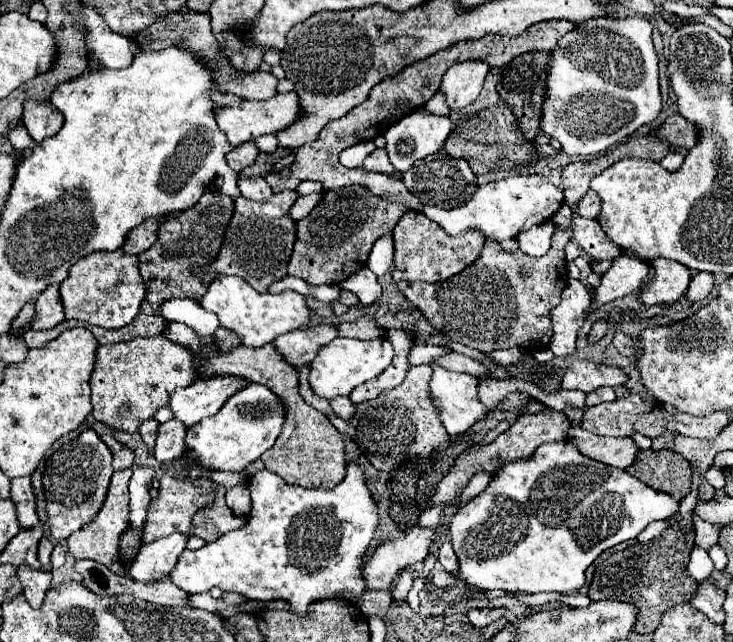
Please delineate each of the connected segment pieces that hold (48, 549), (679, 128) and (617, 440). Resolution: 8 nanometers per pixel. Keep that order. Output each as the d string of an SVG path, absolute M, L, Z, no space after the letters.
M42 537L42 539L40 539L38 559L40 559L40 563L42 563L44 567L50 567L50 553L52 553L52 547L54 547L54 543L52 543L50 539L46 539L46 537Z
M670 115L658 129L654 129L658 139L668 141L674 147L690 149L696 143L696 127L692 127L682 115Z
M580 425L570 427L568 439L576 443L580 453L584 453L586 457L618 469L626 469L638 453L638 447L630 437L602 437L588 433Z

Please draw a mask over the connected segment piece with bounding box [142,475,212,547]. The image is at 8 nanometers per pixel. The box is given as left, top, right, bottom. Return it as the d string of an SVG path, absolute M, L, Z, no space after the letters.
M164 475L160 479L158 497L152 499L148 505L148 515L146 515L146 523L144 523L144 531L142 531L142 547L148 543L154 543L156 539L180 532L183 527L187 527L187 533L190 533L194 511L198 511L208 501L212 501L212 495L208 495L208 491L192 485L190 479L176 479L176 477Z

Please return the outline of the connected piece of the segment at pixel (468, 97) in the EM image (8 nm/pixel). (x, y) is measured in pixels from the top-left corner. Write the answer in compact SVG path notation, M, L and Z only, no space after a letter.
M460 63L452 65L440 85L440 93L446 95L446 105L448 109L464 109L468 103L472 103L484 83L484 77L488 73L486 63Z

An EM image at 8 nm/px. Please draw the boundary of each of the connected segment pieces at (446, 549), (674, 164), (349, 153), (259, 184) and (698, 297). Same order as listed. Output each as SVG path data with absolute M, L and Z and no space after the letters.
M444 541L442 547L440 547L440 553L438 553L438 561L442 563L442 567L452 573L452 575L460 575L460 563L458 563L458 557L450 545L450 541Z
M668 153L668 155L660 161L660 165L662 165L666 171L676 171L676 169L682 165L682 161L684 161L684 155L680 155L680 153Z
M364 141L364 143L358 143L358 145L352 145L344 149L339 155L339 161L342 165L348 167L348 169L354 169L354 167L360 167L362 161L376 149L376 145L372 141Z
M238 179L238 189L250 201L266 201L272 197L272 187L262 179Z
M700 271L700 273L696 273L696 275L692 277L686 297L688 297L688 301L692 301L692 303L700 303L702 299L706 299L706 297L710 295L712 287L714 287L714 273Z

